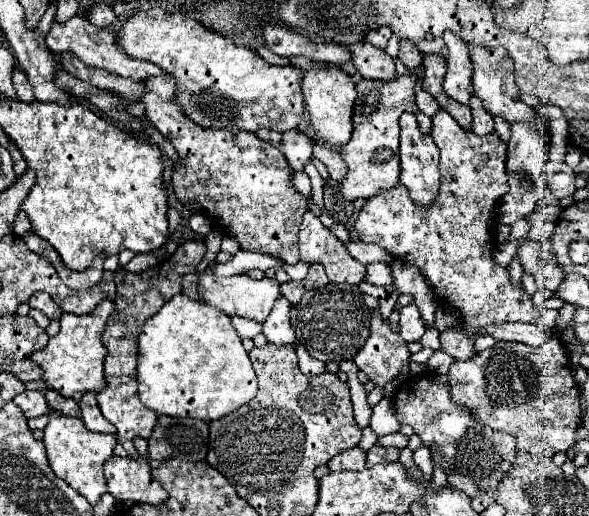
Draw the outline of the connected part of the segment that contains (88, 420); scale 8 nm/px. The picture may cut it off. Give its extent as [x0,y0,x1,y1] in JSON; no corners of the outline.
[80,391,116,433]

